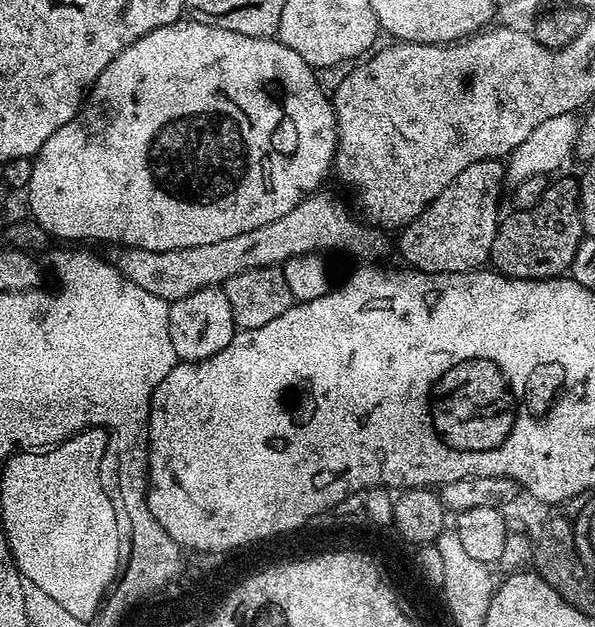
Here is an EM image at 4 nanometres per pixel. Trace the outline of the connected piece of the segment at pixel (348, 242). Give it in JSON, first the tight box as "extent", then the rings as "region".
{"extent":[114,191,377,302],"region":[[[324,191],[305,196],[294,210],[290,210],[290,214],[274,222],[266,222],[266,226],[258,226],[258,230],[246,230],[242,234],[234,234],[234,238],[222,238],[222,242],[206,242],[206,246],[186,246],[178,250],[117,247],[114,257],[116,269],[130,278],[134,286],[142,286],[142,290],[171,302],[203,288],[221,287],[234,278],[234,274],[242,274],[246,270],[283,266],[290,258],[302,254],[349,252],[352,256],[370,255],[376,248],[377,233],[359,219],[356,221],[338,197]]]}

